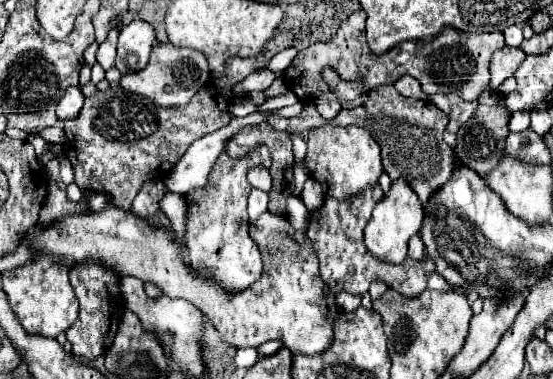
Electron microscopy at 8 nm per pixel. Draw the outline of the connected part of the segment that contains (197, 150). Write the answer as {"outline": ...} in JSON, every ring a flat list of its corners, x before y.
{"outline":[[297,102,297,104,293,104,293,106,285,106,285,108,275,110,275,112,259,112,259,110,255,110,255,112,251,112,251,114,245,116,245,118,231,118,231,122,229,122,227,126,223,126,219,132,211,132,211,134,207,134,207,136,195,140,195,144,191,144,191,148,185,152,185,156,179,160,179,164,175,164,171,176,165,178,167,190,169,190,169,192,179,192,179,194,189,194,191,190,203,188,203,186,207,184,207,180,209,180,209,174,211,174,215,162,217,162,219,156,227,150,227,142,229,142,235,134,239,134,239,132,241,132,243,128,247,128,247,126,259,126,259,124,267,122,271,116,295,118,295,116,299,116,301,112,303,112,303,104]]}

